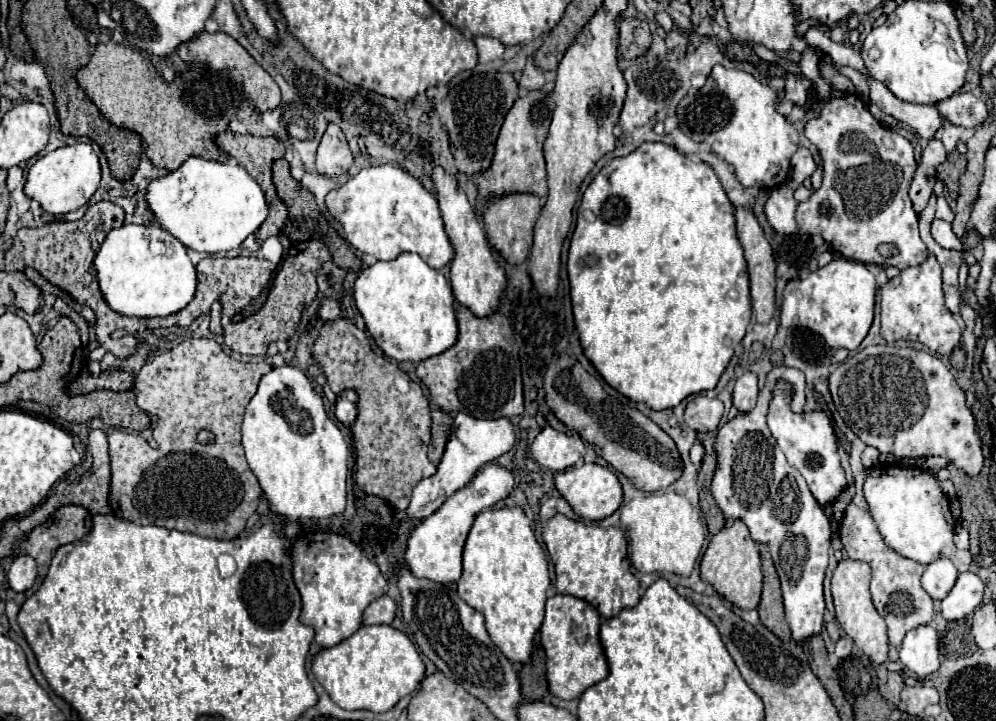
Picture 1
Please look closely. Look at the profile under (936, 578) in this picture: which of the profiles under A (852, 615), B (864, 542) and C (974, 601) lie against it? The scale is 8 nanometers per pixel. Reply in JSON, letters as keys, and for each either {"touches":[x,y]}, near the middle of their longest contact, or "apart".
{"A":"apart","B":{"touches":[923,587]},"C":{"touches":[951,587]}}

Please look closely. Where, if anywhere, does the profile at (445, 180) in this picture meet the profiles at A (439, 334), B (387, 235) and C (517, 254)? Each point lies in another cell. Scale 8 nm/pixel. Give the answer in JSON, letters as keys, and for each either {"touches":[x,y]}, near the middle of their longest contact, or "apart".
{"A":{"touches":[452,291]},"B":{"touches":[443,228]},"C":{"touches":[487,238]}}

